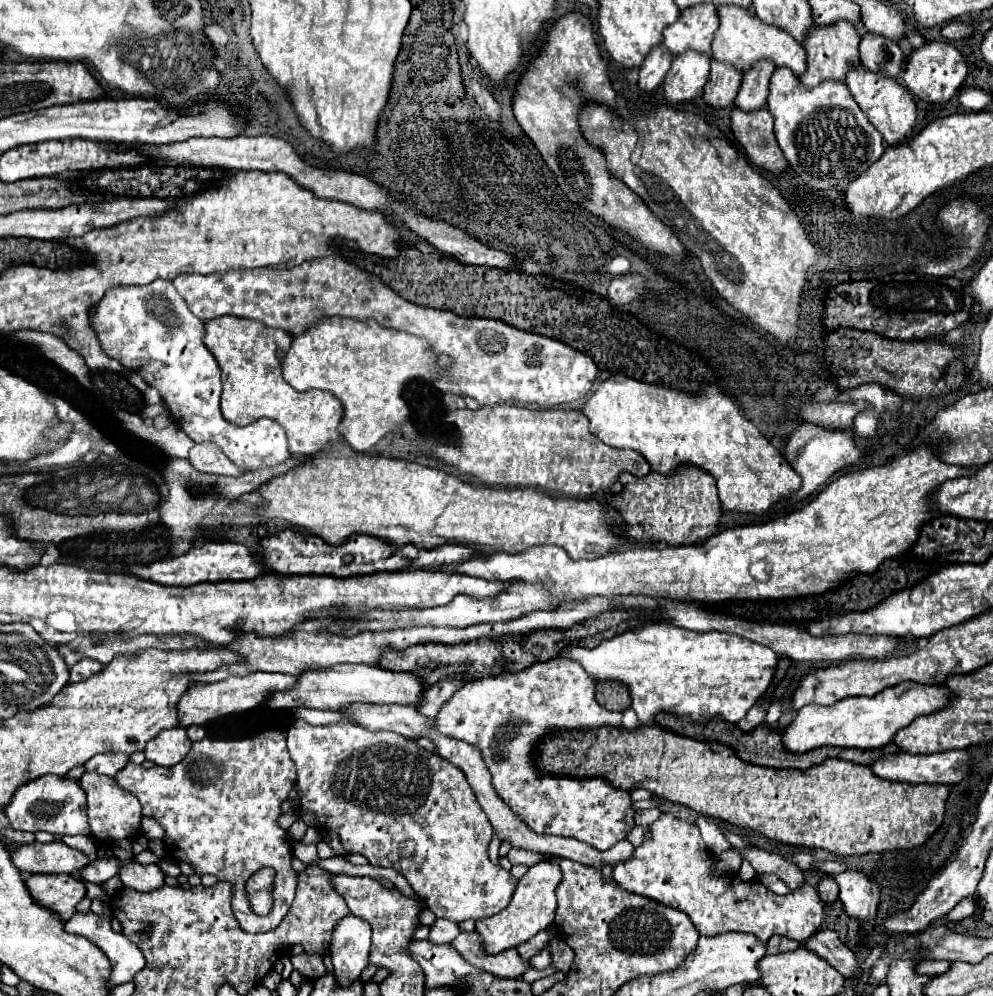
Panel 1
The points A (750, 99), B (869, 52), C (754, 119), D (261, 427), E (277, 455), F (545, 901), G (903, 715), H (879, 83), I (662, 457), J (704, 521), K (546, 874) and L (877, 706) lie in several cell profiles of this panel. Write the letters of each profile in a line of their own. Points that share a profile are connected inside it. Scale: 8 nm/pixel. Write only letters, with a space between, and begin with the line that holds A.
A
B
C
D E
F K
G L
H
I
J

